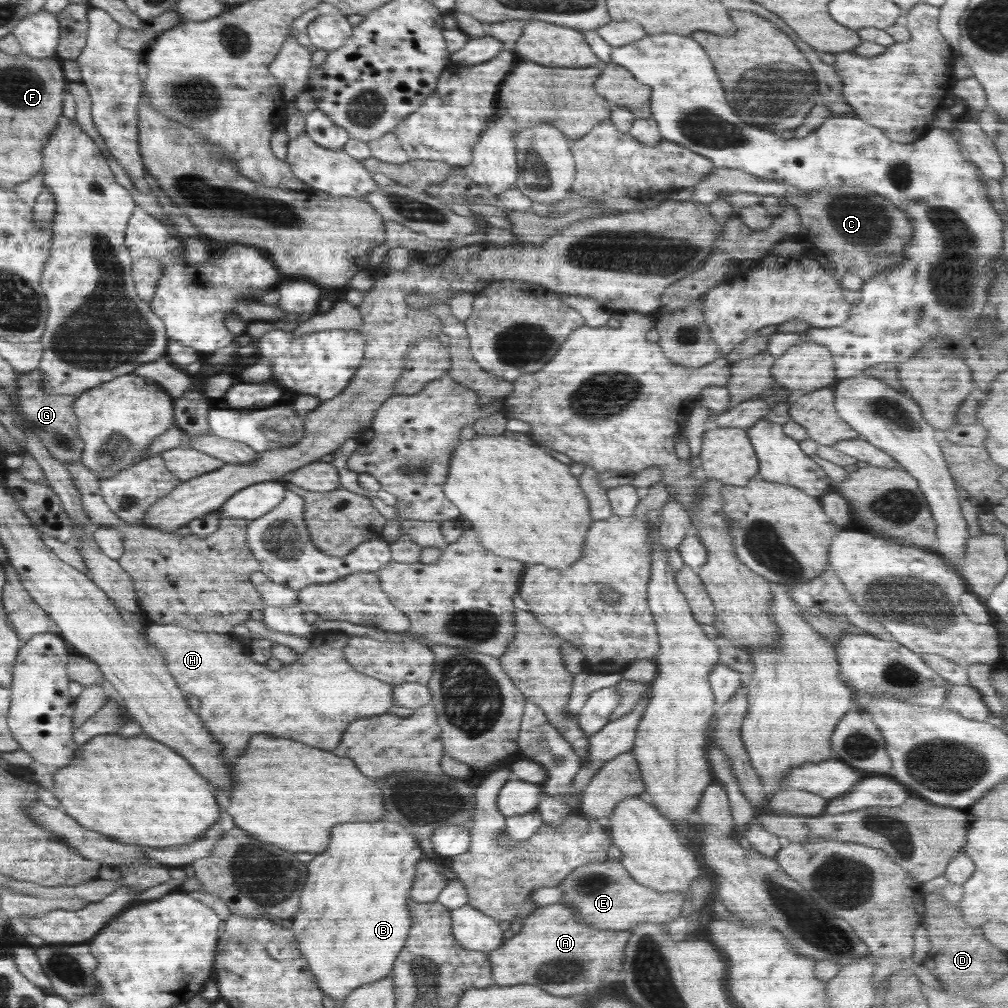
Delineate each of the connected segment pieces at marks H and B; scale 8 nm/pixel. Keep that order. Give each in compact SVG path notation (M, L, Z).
M158 623L149 626L145 635L149 643L164 657L178 688L184 694L199 698L200 707L196 713L214 741L222 745L222 757L226 761L233 761L246 752L252 734L272 734L292 738L314 748L334 750L340 743L346 727L355 720L391 712L394 709L393 685L356 672L346 660L343 650L349 635L328 634L322 644L309 646L293 663L283 663L283 667L277 671L268 670L265 664L254 662L235 635L194 632L173 624Z
M380 820L380 822L356 822L356 824L338 824L338 828L334 828L334 832L330 832L330 844L322 854L315 854L313 860L307 862L308 880L301 892L299 898L298 912L289 921L290 928L294 933L298 943L300 952L305 956L310 964L310 970L314 974L314 978L318 980L318 988L324 993L331 996L334 1000L344 1000L354 988L370 984L392 974L393 966L402 950L405 940L407 939L410 927L411 916L407 907L410 901L409 892L414 883L414 872L416 872L416 863L425 858L425 854L420 846L420 840L416 838L409 830L402 828L400 824L388 822L388 820Z

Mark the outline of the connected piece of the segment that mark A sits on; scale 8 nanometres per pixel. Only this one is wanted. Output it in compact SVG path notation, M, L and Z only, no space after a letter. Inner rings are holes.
M550 904L534 909L523 921L518 934L505 938L502 946L487 953L494 985L531 984L554 996L590 995L596 988L622 979L624 949L631 930L588 928L577 920L569 904Z

